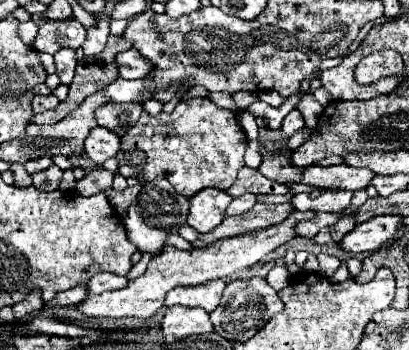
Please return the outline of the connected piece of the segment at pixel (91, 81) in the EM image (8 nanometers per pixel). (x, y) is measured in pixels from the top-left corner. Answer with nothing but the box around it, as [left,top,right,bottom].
[31,36,133,124]

